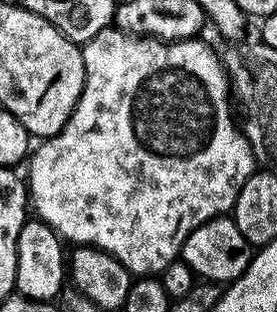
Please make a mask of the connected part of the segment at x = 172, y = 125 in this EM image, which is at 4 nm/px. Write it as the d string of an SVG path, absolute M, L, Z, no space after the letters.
M109 28L98 32L94 40L83 43L84 90L70 120L52 138L43 139L40 146L31 151L27 163L26 185L31 209L39 221L44 222L65 243L76 246L96 246L112 254L134 276L156 276L181 257L184 242L195 229L212 218L227 215L236 205L236 197L246 180L257 169L252 146L246 140L243 129L234 117L234 106L230 101L228 72L219 53L215 54L206 43L196 38L184 42L159 42L157 38L136 38L132 34Z

